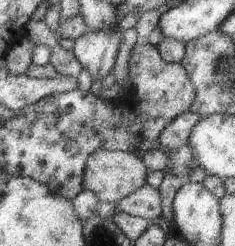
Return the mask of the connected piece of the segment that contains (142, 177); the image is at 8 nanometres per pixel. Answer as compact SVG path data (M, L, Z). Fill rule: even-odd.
M101 149L87 159L85 172L83 173L83 189L96 194L100 202L118 203L121 199L132 194L147 185L147 168L138 155L127 151L110 151Z

